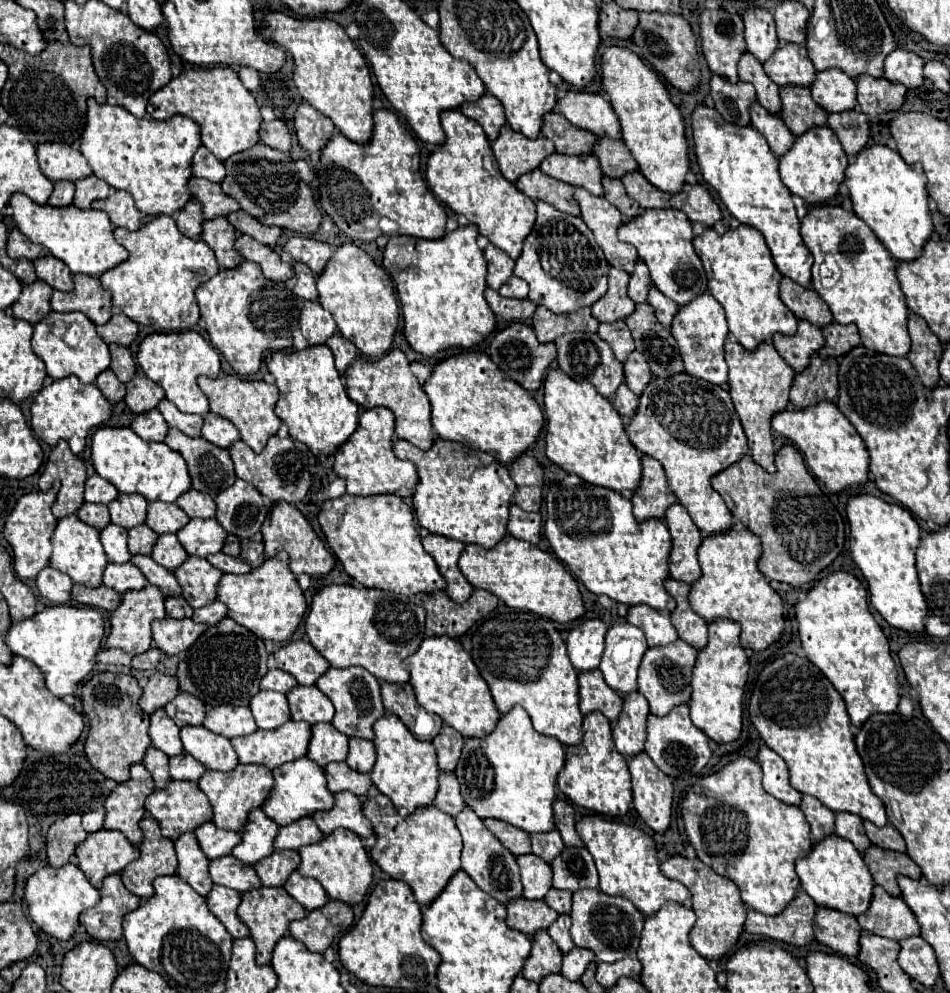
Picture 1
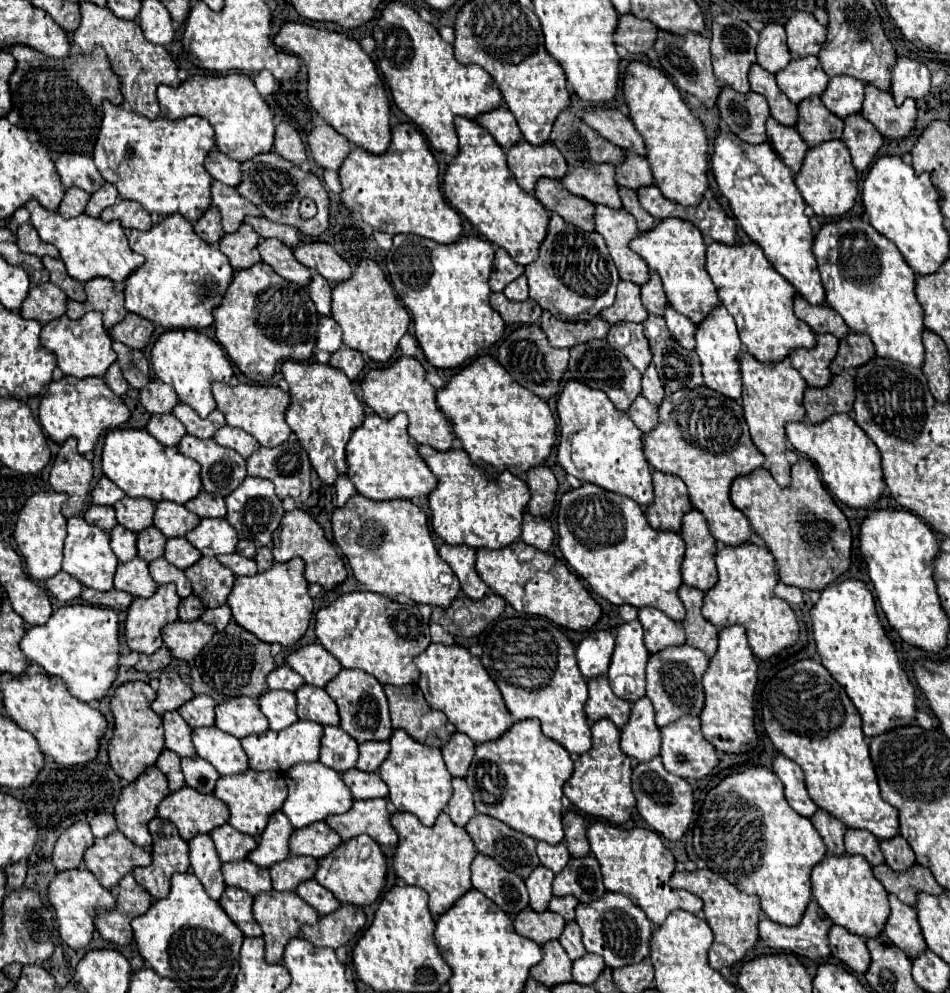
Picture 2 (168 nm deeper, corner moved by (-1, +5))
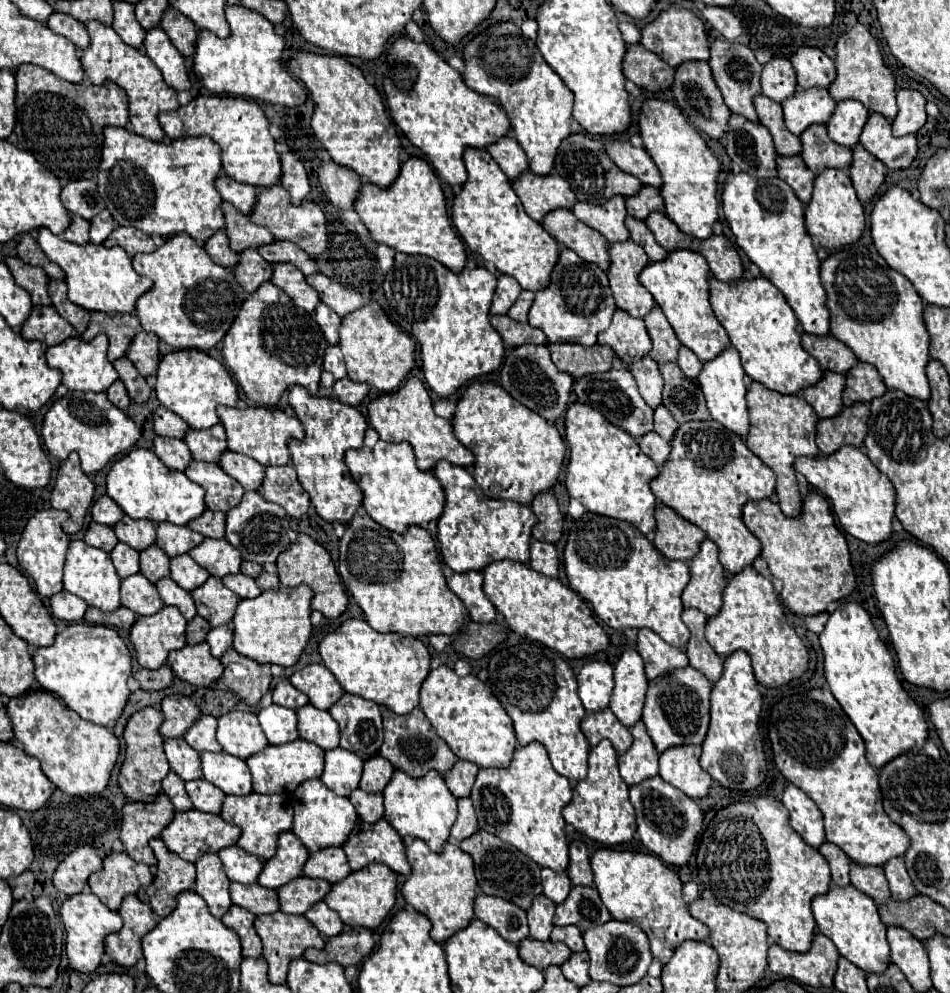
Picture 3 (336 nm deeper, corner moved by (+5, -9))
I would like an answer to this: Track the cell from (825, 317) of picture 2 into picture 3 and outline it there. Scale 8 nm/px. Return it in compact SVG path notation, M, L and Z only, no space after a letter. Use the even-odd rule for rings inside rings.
M803 334L803 348L821 364L823 370L847 374L857 364L857 356L833 336L813 338L811 334Z

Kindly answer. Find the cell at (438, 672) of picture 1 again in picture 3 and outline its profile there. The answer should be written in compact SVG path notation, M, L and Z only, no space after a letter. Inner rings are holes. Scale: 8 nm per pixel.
M447 666L431 670L421 686L421 710L459 760L473 762L479 768L507 768L511 764L517 746L513 720L477 676L459 678Z

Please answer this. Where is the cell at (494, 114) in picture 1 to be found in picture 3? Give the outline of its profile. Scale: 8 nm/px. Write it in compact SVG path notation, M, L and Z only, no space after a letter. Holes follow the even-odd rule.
M501 138L501 142L495 142L487 148L487 152L493 156L493 160L499 164L499 168L505 172L507 178L517 180L523 172L529 170L529 162L521 146L513 138Z

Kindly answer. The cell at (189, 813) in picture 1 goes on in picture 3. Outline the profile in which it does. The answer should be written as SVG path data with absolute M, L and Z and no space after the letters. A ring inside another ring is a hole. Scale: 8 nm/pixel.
M189 810L189 812L177 812L171 826L167 826L161 834L165 846L175 852L177 856L181 856L187 862L195 862L197 858L201 858L205 852L219 852L227 846L233 846L241 836L241 830L229 822L225 822L221 816L217 814L205 814L199 810Z

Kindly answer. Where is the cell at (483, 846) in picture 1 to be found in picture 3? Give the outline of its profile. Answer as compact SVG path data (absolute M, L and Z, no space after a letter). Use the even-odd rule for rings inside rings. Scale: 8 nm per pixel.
M477 894L475 898L475 916L497 930L501 938L511 944L517 944L529 938L527 914L513 902L505 902L503 898L489 898L485 894Z

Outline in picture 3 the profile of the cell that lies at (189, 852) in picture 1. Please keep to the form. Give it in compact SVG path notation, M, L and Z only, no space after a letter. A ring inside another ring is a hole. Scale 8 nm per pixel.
M207 852L195 862L195 866L197 866L195 892L207 902L209 912L213 912L215 918L221 918L233 904L229 898L231 882L223 870L223 862L217 854Z

